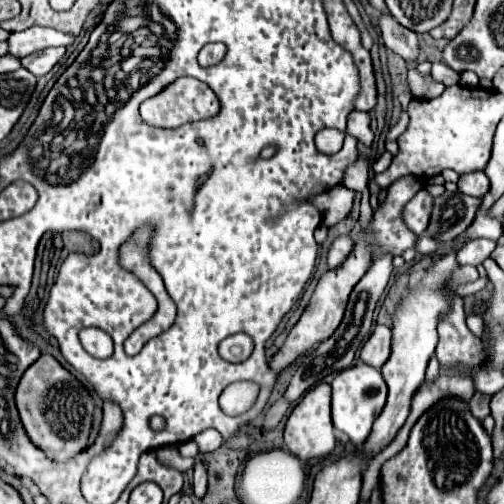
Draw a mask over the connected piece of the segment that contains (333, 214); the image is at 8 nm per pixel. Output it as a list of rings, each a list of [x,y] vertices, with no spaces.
[[[340,185],[340,187],[334,187],[334,189],[322,193],[322,195],[314,195],[312,201],[320,209],[326,227],[332,227],[338,221],[342,221],[348,215],[348,211],[352,209],[354,191]]]

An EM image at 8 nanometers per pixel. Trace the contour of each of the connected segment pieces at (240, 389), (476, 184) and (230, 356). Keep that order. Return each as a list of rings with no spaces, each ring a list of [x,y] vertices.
[[[232,383],[220,395],[220,407],[226,415],[240,415],[248,411],[256,399],[256,383]]]
[[[472,171],[472,173],[466,173],[458,179],[458,189],[466,195],[472,195],[472,197],[482,197],[490,187],[490,181],[486,179],[486,175],[482,171]]]
[[[236,333],[236,335],[230,335],[226,337],[224,341],[220,341],[218,345],[218,353],[222,359],[226,361],[232,361],[232,363],[238,363],[238,361],[244,361],[254,349],[254,343],[250,337],[246,337],[244,333]]]

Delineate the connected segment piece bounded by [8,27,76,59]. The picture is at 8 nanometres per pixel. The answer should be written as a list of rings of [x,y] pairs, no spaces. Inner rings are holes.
[[[30,27],[20,33],[10,33],[10,39],[8,39],[10,53],[20,59],[30,53],[38,53],[48,47],[54,47],[54,45],[68,47],[74,41],[76,41],[76,37],[56,31],[56,29],[46,29],[46,27]]]

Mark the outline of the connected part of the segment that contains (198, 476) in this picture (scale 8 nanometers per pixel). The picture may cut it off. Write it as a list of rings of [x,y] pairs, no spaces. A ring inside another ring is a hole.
[[[198,461],[196,467],[194,467],[192,487],[194,487],[196,497],[202,497],[206,493],[206,465],[204,465],[204,461]]]

